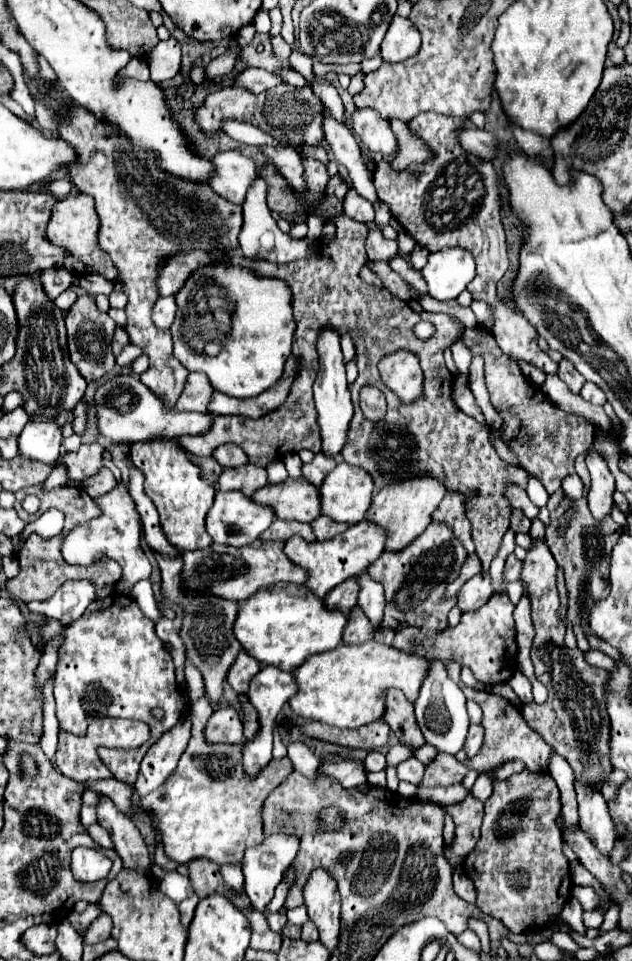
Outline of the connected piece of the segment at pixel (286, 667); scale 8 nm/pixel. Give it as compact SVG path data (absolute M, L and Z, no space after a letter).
M274 584L254 592L244 604L238 604L238 616L234 622L234 636L242 650L256 658L260 666L276 666L284 672L294 672L308 656L334 650L342 644L342 630L346 616L338 610L328 610L320 598L316 598L304 584Z

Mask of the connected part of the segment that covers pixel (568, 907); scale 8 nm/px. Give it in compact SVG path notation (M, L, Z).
M572 897L567 903L564 905L560 913L560 917L562 921L569 924L575 931L577 931L582 936L585 935L585 927L581 926L583 924L583 909L580 903L575 897Z

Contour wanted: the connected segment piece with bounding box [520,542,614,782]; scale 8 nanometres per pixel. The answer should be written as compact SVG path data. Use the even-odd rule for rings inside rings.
M534 542L534 548L528 552L522 566L522 586L530 598L532 622L534 622L534 640L530 648L530 658L534 664L534 676L544 682L548 688L548 700L544 704L530 702L524 706L526 722L536 730L562 758L568 760L578 778L602 780L614 768L610 764L608 740L610 740L610 718L606 712L604 682L608 678L606 670L592 668L586 664L584 654L578 648L568 648L564 644L566 624L556 616L560 606L556 590L556 560L546 544Z

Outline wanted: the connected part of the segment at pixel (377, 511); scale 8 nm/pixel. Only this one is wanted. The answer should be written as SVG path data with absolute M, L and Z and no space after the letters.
M422 476L422 478L410 478L400 484L384 486L370 504L370 510L366 512L366 520L374 520L382 530L386 530L386 546L384 552L394 552L406 548L414 538L418 538L426 526L432 522L432 512L438 508L440 500L444 498L446 488L442 482L434 476Z

